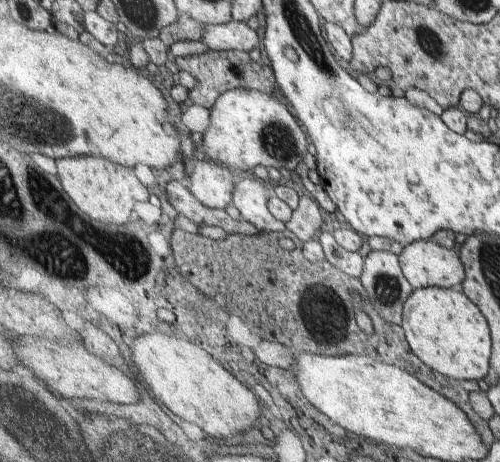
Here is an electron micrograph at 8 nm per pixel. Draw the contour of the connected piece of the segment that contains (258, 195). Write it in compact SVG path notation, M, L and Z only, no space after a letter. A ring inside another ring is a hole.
M247 174L245 179L235 183L234 207L242 219L260 232L284 232L286 222L277 219L269 209L274 184L261 181L255 175Z

